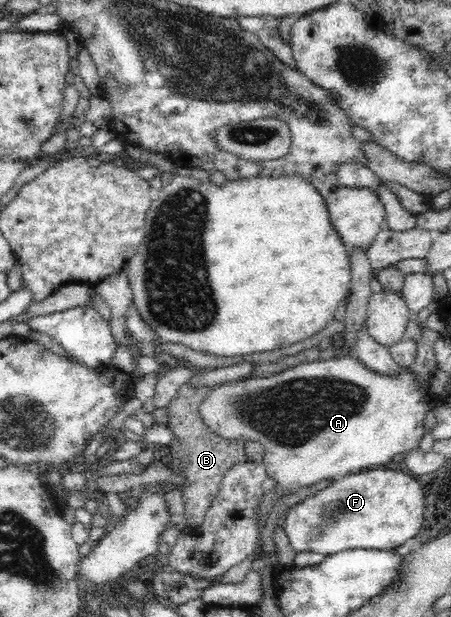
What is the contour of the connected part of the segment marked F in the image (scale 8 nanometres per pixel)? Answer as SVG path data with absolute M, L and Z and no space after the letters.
M374 468L337 477L325 489L297 503L287 512L285 527L288 540L296 552L317 552L327 557L343 550L396 550L404 542L412 542L422 526L422 514L424 490L418 484L418 478L403 468Z

